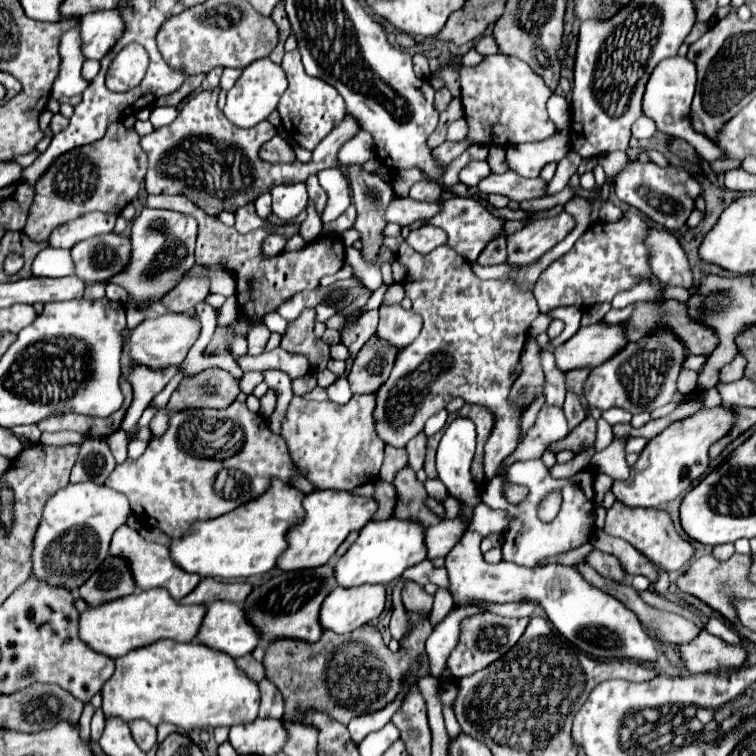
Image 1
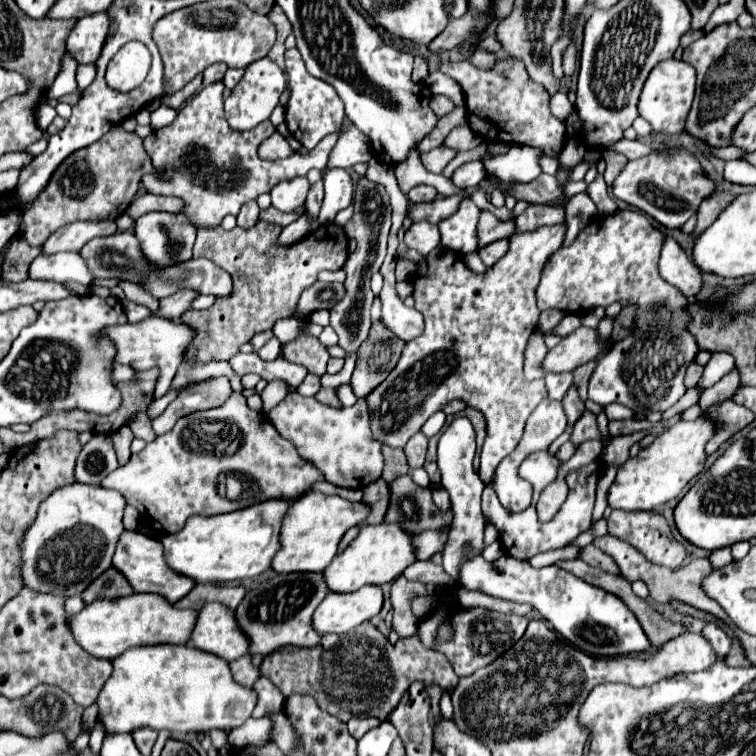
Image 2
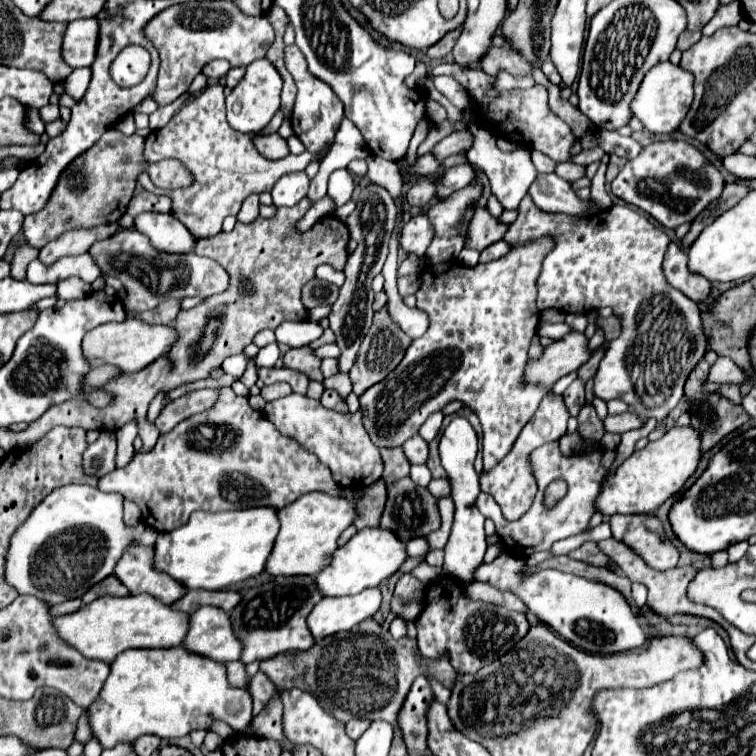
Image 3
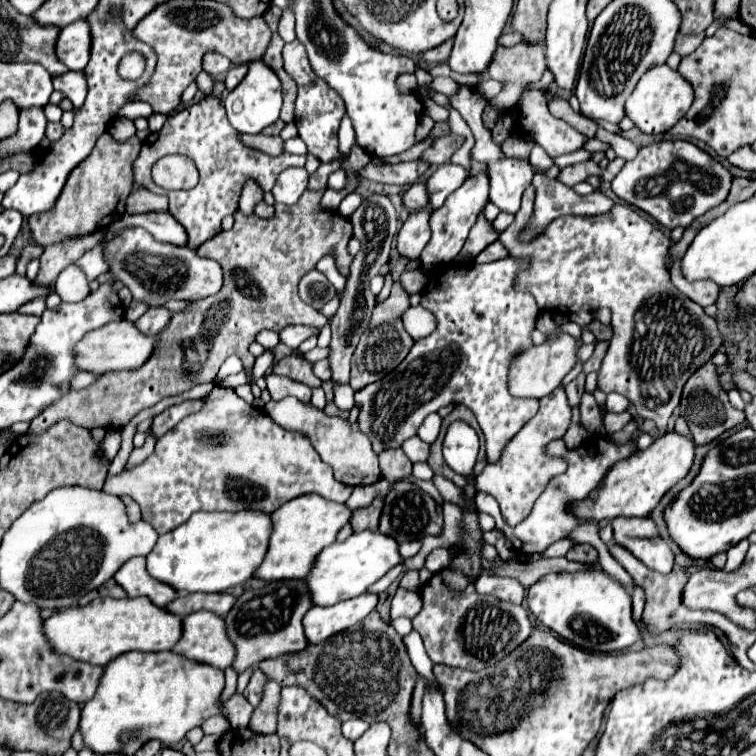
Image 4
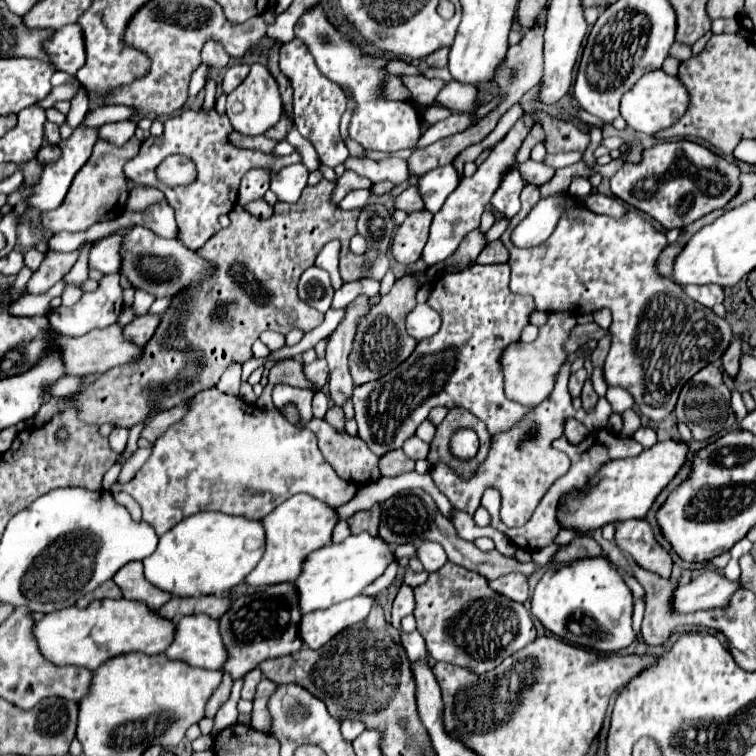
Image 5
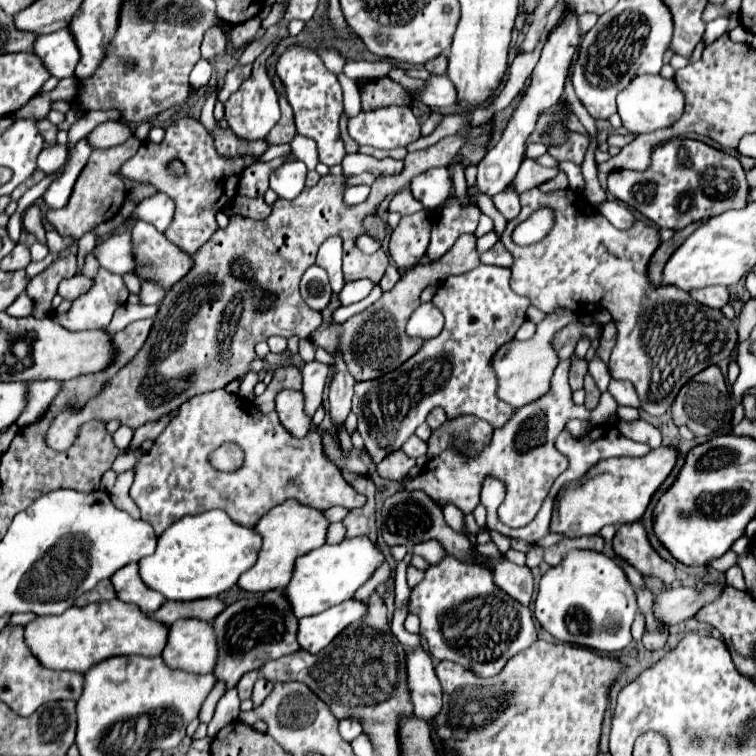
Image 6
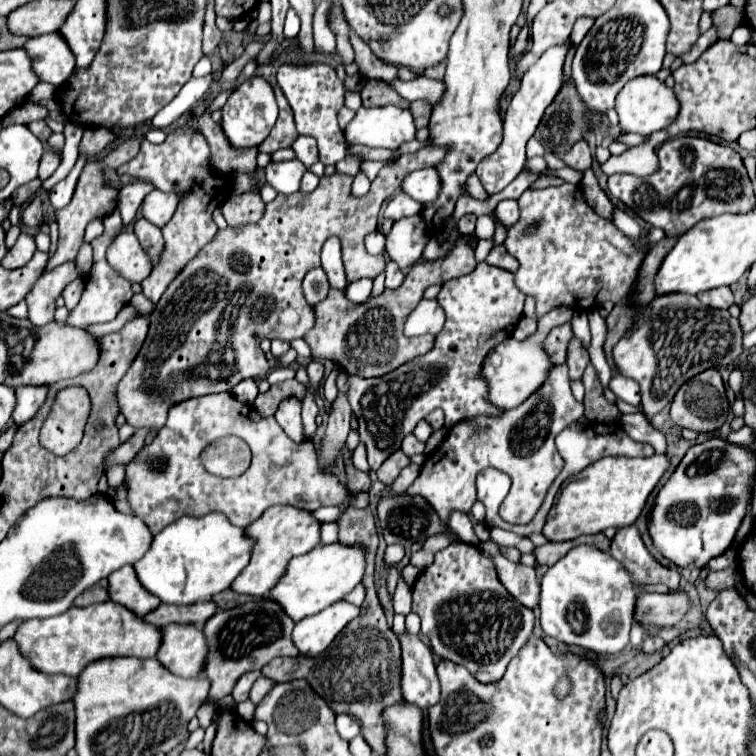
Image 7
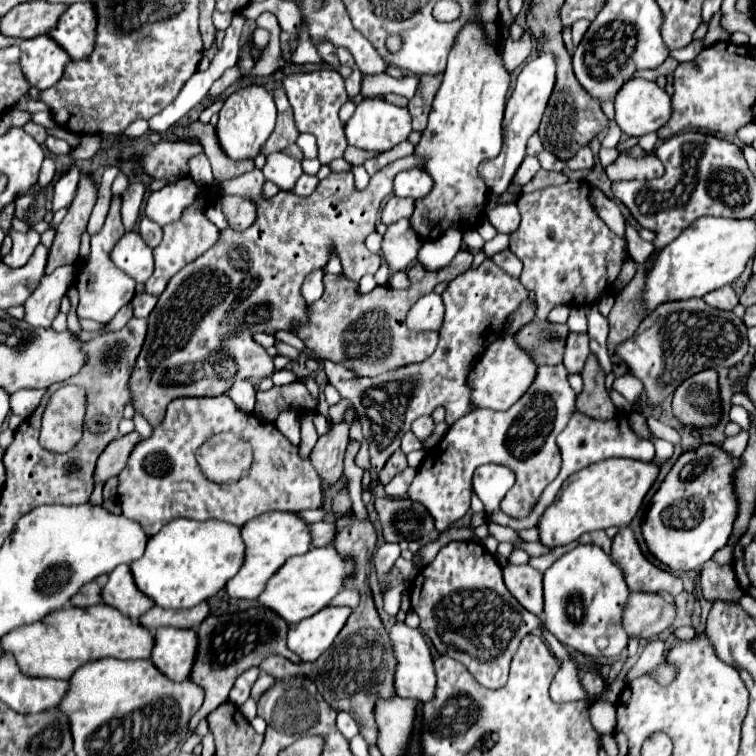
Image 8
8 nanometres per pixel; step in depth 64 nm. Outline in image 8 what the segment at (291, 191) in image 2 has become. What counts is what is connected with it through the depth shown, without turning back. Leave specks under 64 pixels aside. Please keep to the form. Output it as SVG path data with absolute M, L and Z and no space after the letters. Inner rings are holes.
M272 152L266 156L266 164L262 172L266 180L272 180L282 190L290 190L300 178L302 166L300 166L300 160L288 156L286 152Z

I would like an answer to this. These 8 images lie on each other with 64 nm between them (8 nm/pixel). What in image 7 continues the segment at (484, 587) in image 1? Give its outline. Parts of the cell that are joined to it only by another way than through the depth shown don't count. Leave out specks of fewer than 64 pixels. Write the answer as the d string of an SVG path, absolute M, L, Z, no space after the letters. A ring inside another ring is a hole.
M576 546L542 576L540 624L546 636L594 654L618 654L628 646L636 592L630 574L596 546Z

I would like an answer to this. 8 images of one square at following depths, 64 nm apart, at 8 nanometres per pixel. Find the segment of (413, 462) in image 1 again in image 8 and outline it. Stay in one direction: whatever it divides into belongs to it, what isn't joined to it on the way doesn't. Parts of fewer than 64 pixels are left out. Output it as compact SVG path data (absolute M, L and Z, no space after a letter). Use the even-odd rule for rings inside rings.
M406 432L404 436L402 436L402 452L404 454L408 454L408 452L412 452L412 450L420 450L422 448L422 442L420 440L416 440L416 436L412 434L412 432Z

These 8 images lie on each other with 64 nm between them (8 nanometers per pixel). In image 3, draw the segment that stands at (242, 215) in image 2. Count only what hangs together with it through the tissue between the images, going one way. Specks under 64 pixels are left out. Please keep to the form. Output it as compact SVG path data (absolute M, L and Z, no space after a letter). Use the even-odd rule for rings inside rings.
M256 194L256 196L248 196L248 198L244 200L244 204L242 204L240 212L238 212L238 220L240 220L240 222L250 224L252 220L258 218L258 206L260 206L258 198L260 198L260 196Z

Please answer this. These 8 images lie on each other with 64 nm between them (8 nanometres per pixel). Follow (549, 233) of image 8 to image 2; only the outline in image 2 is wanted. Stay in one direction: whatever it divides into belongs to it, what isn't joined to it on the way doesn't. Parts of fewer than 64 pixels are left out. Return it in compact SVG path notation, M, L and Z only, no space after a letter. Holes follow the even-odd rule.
M530 204L520 216L516 216L516 232L532 232L540 226L552 226L552 224L564 224L566 214L564 208L552 208L552 206L538 206ZM616 210L610 216L596 214L570 246L560 246L544 264L536 290L540 310L558 308L578 314L614 302L636 306L632 334L608 348L590 378L588 398L602 406L620 402L634 414L664 412L686 392L686 366L696 360L700 348L688 330L692 316L686 310L686 296L658 274L662 242L664 232L654 228L646 214Z

